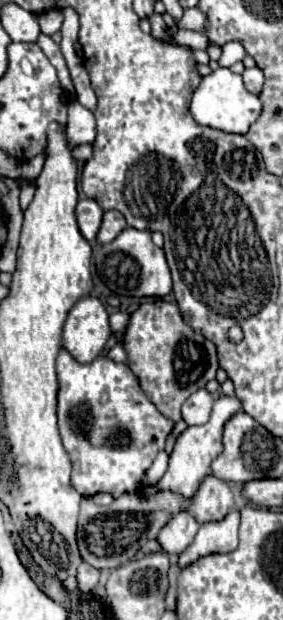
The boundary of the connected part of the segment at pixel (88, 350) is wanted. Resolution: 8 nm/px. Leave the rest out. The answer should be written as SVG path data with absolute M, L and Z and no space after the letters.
M85 296L69 312L63 326L63 348L81 364L95 360L111 336L109 314L99 298Z

